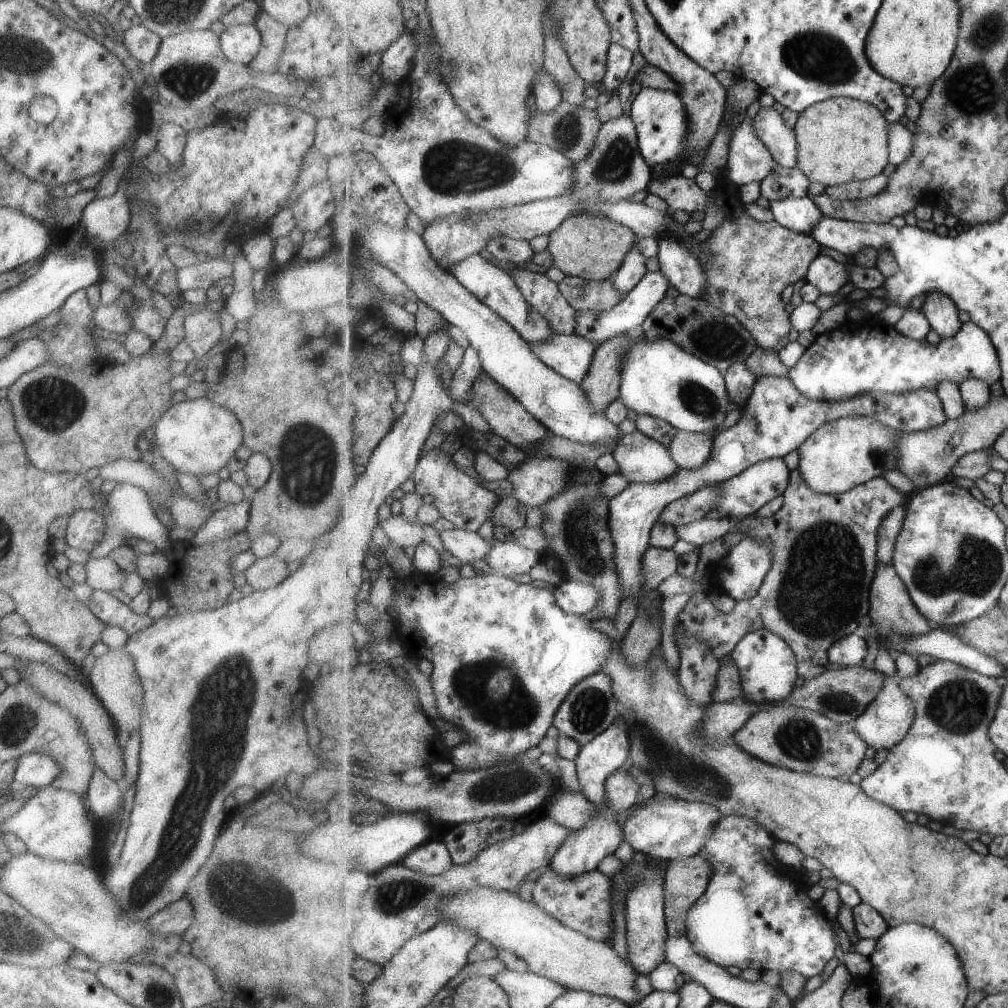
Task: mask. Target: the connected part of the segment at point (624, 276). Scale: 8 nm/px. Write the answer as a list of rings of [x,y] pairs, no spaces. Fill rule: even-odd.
[[[637,243],[625,256],[625,262],[613,276],[615,292],[621,294],[621,298],[627,298],[631,290],[647,275],[647,258],[639,252]]]

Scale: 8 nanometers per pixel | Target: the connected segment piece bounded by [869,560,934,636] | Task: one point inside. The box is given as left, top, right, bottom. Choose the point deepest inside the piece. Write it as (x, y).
(892, 609)

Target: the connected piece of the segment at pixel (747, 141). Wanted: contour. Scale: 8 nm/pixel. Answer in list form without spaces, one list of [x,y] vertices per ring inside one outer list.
[[[756,99],[746,110],[745,120],[734,131],[729,144],[725,168],[730,181],[739,187],[753,181],[761,183],[778,164],[767,144],[753,128],[760,109],[761,102]]]

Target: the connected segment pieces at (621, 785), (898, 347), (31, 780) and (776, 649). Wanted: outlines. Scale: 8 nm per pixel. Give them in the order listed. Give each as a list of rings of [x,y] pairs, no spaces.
[[[629,759],[606,782],[607,796],[605,796],[605,800],[607,800],[607,806],[615,808],[620,814],[641,801],[640,785],[629,774],[631,768],[633,768],[633,762]]]
[[[848,318],[843,328],[839,330],[834,328],[827,334],[816,336],[814,342],[806,348],[801,360],[789,370],[788,378],[793,380],[793,384],[803,394],[807,394],[808,398],[838,402],[853,400],[855,396],[861,396],[867,392],[909,392],[909,390],[919,390],[919,388],[937,390],[937,386],[943,380],[951,380],[959,386],[967,378],[976,378],[990,385],[1000,382],[1003,374],[998,351],[991,336],[975,322],[965,322],[955,338],[941,339],[937,345],[933,346],[927,341],[912,340],[902,335],[896,330],[895,325],[866,329],[863,322],[853,322],[853,318]]]
[[[28,753],[17,758],[13,780],[23,786],[39,789],[51,785],[59,772],[59,764],[47,754]]]
[[[757,630],[745,636],[744,641],[733,650],[733,658],[741,668],[743,676],[744,699],[757,704],[782,703],[797,686],[798,661],[792,647],[779,635],[771,630]]]

